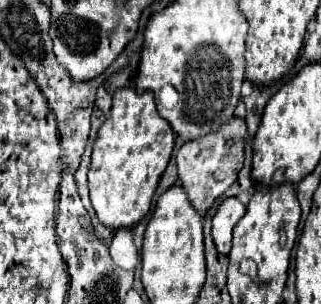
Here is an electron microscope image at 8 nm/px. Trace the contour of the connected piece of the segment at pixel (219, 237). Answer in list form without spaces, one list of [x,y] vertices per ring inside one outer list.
[[[226,198],[220,204],[212,220],[212,240],[216,244],[216,250],[222,256],[228,256],[230,246],[232,246],[232,230],[236,222],[244,216],[244,212],[246,212],[246,206],[238,198]]]

